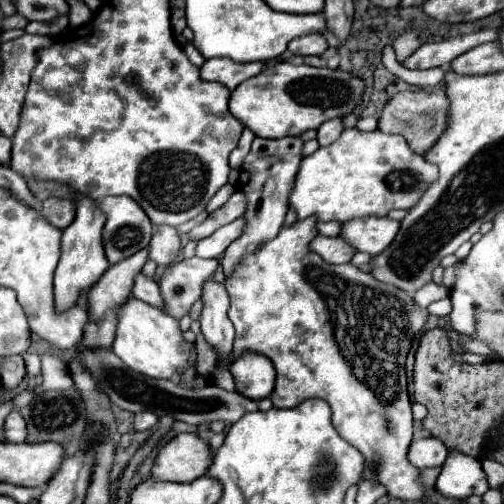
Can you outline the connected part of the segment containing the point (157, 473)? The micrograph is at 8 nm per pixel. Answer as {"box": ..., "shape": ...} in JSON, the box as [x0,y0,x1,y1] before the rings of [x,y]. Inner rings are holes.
{"box":[153,433,213,483],"shape":[[[179,433],[157,455],[153,465],[153,477],[163,481],[187,483],[195,477],[203,477],[211,465],[213,453],[209,443],[197,433]]]}

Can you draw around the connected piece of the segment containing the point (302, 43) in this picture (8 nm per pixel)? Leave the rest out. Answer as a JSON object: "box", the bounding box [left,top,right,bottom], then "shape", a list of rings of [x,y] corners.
{"box":[289,35,327,55],"shape":[[[305,35],[305,37],[297,37],[289,43],[289,51],[293,55],[323,55],[327,51],[327,41],[323,35]]]}

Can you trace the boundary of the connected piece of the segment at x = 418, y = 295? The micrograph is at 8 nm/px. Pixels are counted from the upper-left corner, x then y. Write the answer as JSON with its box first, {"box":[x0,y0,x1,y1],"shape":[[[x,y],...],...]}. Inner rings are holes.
{"box":[413,283,449,309],"shape":[[[427,283],[425,287],[421,287],[419,291],[413,293],[413,299],[415,303],[421,307],[421,309],[427,309],[433,301],[439,301],[443,297],[449,295],[449,289],[445,285],[437,285],[437,283]]]}

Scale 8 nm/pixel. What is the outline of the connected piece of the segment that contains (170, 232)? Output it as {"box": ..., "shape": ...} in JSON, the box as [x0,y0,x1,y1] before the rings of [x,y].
{"box":[147,225,181,267],"shape":[[[153,225],[151,243],[147,247],[149,259],[157,261],[157,265],[167,267],[177,259],[179,249],[181,249],[181,239],[179,239],[179,233],[175,231],[175,227]]]}

